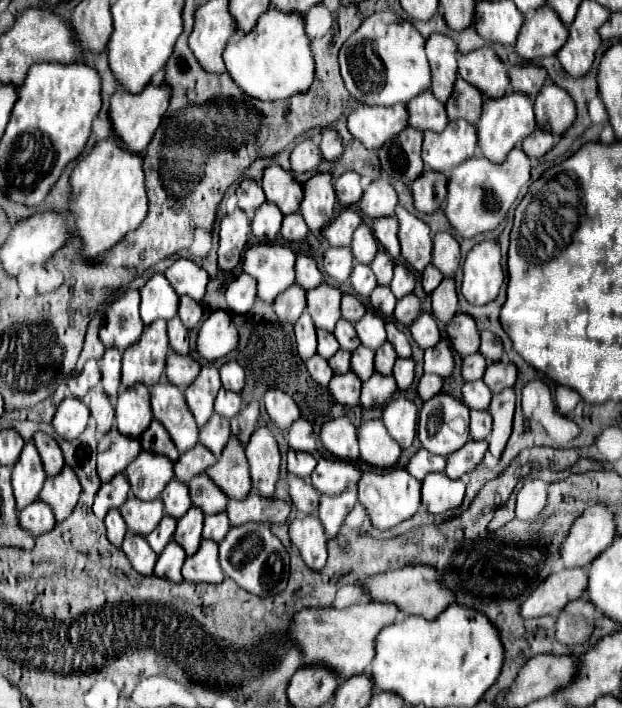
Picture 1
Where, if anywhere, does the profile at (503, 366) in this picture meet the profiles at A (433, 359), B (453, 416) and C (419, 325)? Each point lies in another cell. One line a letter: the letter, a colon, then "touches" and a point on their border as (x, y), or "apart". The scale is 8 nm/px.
A: apart
B: apart
C: apart

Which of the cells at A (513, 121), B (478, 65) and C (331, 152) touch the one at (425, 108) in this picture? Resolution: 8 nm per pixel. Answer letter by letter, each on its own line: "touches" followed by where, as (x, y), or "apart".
A: apart
B: apart
C: apart

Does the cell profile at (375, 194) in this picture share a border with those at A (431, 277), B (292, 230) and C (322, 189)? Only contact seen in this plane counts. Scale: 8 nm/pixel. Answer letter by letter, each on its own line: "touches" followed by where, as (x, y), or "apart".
A: apart
B: apart
C: apart

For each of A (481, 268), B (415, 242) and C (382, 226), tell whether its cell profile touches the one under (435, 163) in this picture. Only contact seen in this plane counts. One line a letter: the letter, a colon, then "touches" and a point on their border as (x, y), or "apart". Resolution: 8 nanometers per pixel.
A: apart
B: apart
C: apart

